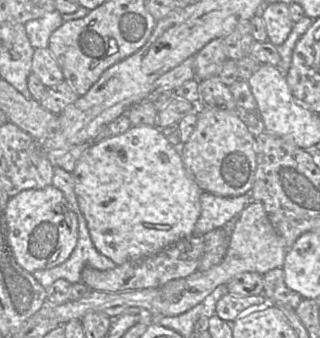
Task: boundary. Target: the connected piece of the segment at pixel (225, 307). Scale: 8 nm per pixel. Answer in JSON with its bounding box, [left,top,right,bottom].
[215,293,275,322]

